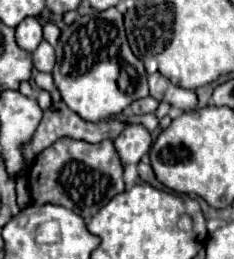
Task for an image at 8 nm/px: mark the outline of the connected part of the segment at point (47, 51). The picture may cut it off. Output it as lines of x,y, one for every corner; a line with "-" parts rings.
44,40
40,46
34,50
34,68
40,72
52,72
54,68
54,48

